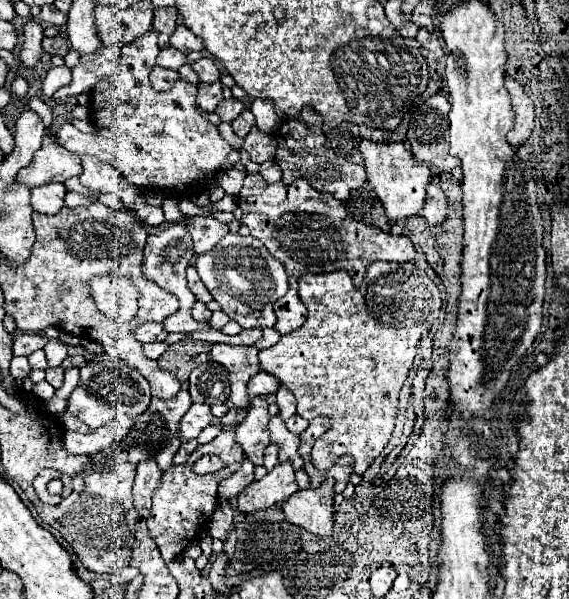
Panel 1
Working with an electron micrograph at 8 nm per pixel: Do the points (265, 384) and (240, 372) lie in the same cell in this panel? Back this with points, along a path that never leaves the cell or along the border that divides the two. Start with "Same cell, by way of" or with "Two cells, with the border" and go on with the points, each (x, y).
Two cells, with the border (250, 404), (248, 402), (248, 396), (246, 396), (247, 383), (249, 382), (249, 379), (254, 374), (257, 374), (260, 370)

